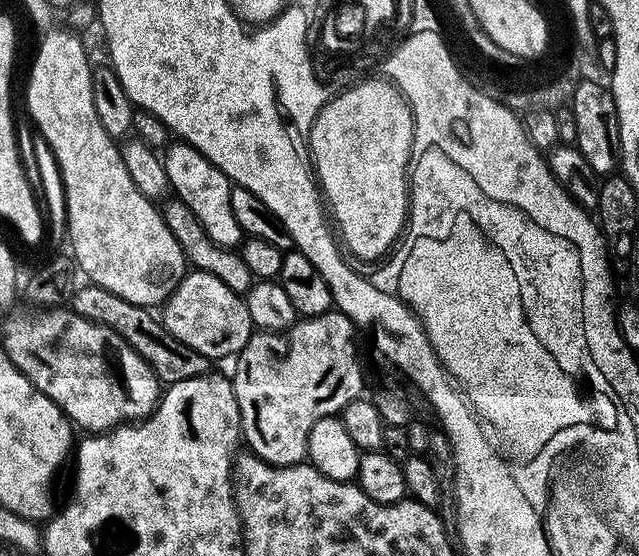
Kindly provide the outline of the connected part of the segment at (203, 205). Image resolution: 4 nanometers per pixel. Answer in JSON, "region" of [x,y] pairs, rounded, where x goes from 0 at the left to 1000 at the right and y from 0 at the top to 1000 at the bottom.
{"region":[[[288,255],[269,257],[255,281],[264,333],[272,351],[299,378],[324,424],[340,441],[363,448],[372,444],[382,430],[382,417],[368,396],[360,367],[363,326],[355,322],[327,286],[318,284],[304,264]]]}

